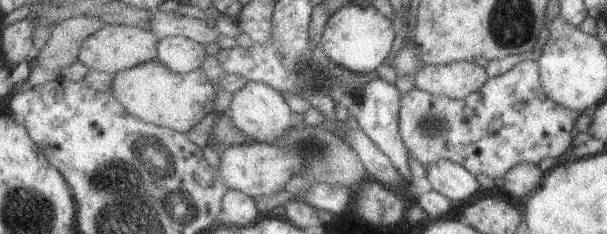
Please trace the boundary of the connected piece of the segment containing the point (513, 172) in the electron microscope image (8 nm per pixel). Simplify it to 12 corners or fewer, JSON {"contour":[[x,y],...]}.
{"contour":[[519,163],[503,176],[509,196],[527,198],[544,175],[531,163]]}

